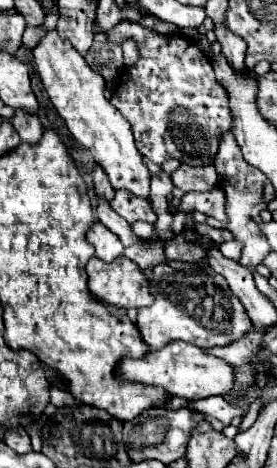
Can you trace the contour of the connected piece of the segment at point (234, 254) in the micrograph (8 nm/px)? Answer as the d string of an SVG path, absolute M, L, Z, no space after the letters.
M229 240L229 242L223 242L219 244L219 250L225 258L229 260L239 260L241 256L241 242L235 242L235 240Z

